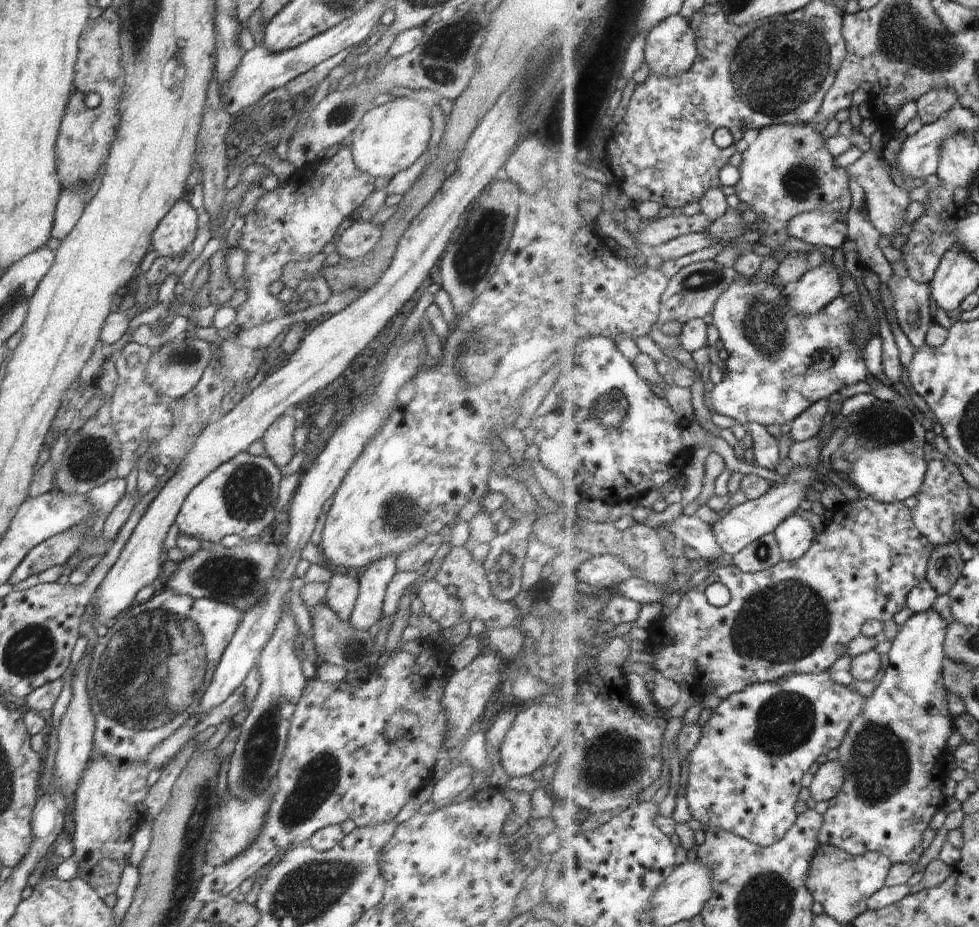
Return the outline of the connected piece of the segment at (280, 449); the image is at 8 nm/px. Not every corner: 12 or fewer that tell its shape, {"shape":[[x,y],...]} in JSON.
{"shape":[[286,412],[262,438],[266,454],[281,470],[292,460],[292,413]]}

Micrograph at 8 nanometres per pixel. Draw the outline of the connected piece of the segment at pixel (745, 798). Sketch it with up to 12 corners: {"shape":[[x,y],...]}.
{"shape":[[830,671],[721,701],[694,819],[764,848],[868,697]]}

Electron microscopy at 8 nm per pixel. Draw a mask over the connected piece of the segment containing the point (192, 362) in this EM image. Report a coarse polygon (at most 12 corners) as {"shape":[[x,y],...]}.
{"shape":[[181,335],[151,354],[146,380],[177,401],[192,392],[212,351]]}

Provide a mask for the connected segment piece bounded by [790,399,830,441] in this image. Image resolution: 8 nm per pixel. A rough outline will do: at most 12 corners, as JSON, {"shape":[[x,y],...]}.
{"shape":[[817,402],[791,423],[796,441],[809,441],[824,428],[830,402]]}

